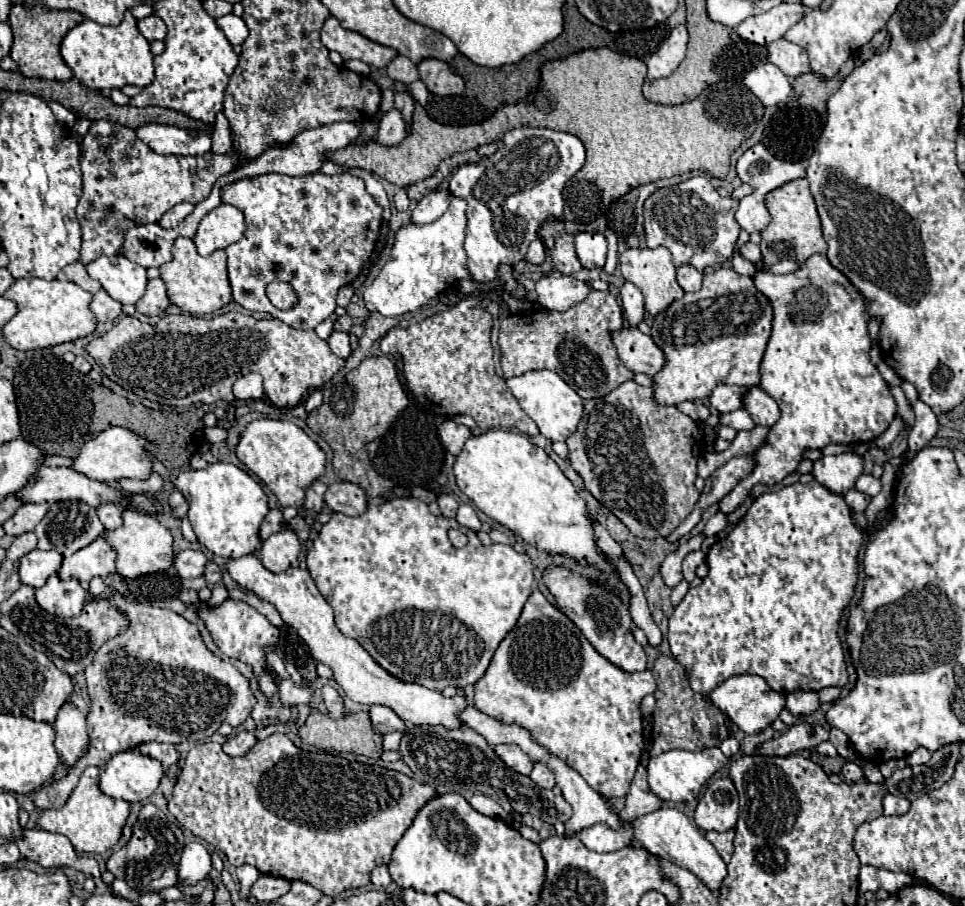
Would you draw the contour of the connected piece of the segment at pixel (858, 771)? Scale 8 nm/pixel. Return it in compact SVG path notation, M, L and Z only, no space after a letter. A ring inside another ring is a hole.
M845 763L841 773L843 773L843 777L847 781L861 781L863 779L863 769L859 765L855 765L855 763Z

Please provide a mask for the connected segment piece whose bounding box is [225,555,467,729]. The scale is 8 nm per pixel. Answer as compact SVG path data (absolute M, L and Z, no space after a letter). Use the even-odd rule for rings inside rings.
M245 555L237 561L229 561L225 565L229 575L245 589L253 591L257 597L269 601L281 615L281 619L291 625L299 637L307 643L311 649L311 655L329 665L335 673L337 683L345 689L345 695L357 703L365 705L387 705L391 707L407 725L443 725L445 729L457 729L463 725L459 719L459 713L465 709L465 697L443 697L435 689L427 689L419 683L407 683L399 681L397 677L391 677L355 639L345 637L335 621L333 621L333 609L325 601L325 597L315 587L311 575L303 569L291 567L287 573L275 575L263 567L263 563L255 555Z

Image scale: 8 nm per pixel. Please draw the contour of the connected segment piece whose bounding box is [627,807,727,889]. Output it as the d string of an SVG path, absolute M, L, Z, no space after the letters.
M663 807L655 813L647 813L643 817L637 817L635 821L627 821L631 829L635 829L635 839L651 853L659 853L659 857L665 857L691 873L695 873L709 889L719 889L721 881L727 875L725 861L719 857L715 847L705 839L705 835L677 809Z

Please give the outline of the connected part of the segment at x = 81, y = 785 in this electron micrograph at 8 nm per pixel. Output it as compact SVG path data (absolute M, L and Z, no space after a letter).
M87 767L81 773L81 779L79 779L77 787L73 789L71 797L67 799L65 807L43 811L37 821L41 829L69 837L75 851L79 851L79 853L105 853L107 849L111 849L121 839L123 825L131 811L131 803L115 801L113 797L107 797L99 789L99 777L101 777L99 767Z

